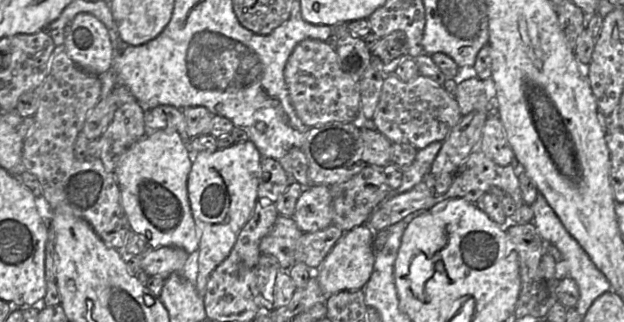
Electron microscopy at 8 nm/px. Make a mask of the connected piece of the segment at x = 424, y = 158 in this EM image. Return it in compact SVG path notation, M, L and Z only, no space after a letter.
M433 142L427 147L417 151L415 160L407 167L402 168L402 183L391 192L392 196L402 194L411 190L415 185L422 182L430 173L430 168L438 152L442 147L442 142Z

